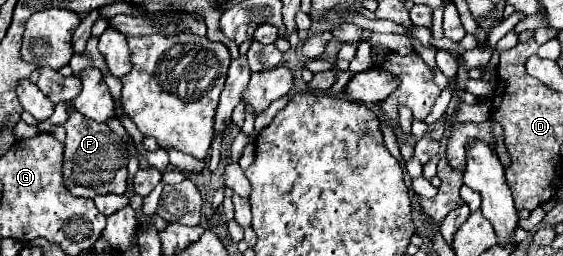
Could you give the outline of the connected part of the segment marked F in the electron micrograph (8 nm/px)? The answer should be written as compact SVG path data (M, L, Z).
M72 111L66 127L66 145L64 145L64 185L70 189L76 197L90 197L116 193L126 193L126 163L128 163L128 151L124 141L110 131L106 123L96 123L88 117L84 117L78 111Z

